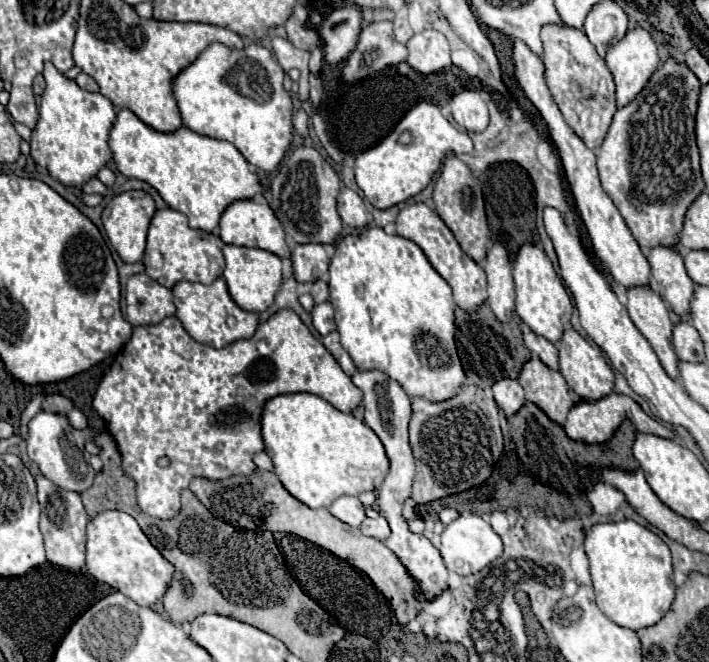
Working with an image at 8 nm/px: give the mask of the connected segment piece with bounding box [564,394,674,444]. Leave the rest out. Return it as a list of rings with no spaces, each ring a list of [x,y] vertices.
[[[610,394],[610,396],[606,396],[602,400],[596,400],[596,402],[588,402],[588,400],[578,402],[568,414],[568,420],[564,424],[564,432],[568,434],[568,438],[584,442],[584,444],[604,444],[604,442],[608,442],[614,436],[614,430],[624,420],[632,420],[636,424],[638,432],[646,432],[646,434],[654,434],[654,436],[660,436],[660,438],[674,440],[674,432],[672,430],[668,430],[666,426],[658,424],[654,418],[650,418],[646,412],[642,412],[642,408],[632,398],[622,396],[622,394]]]

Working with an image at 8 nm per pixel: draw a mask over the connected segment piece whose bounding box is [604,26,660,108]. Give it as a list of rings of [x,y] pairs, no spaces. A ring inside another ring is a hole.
[[[640,26],[628,30],[624,38],[620,38],[616,44],[612,44],[608,48],[604,60],[606,60],[606,64],[614,76],[614,82],[616,82],[616,104],[618,104],[618,108],[632,102],[638,96],[638,92],[642,90],[642,86],[646,86],[650,74],[654,74],[654,70],[660,66],[656,44],[654,44],[652,36],[648,34],[648,30],[644,30]]]

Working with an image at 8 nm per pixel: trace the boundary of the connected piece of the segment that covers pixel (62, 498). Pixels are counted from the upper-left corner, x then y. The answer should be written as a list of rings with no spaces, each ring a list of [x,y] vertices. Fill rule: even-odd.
[[[36,476],[36,484],[38,484],[38,502],[42,506],[40,530],[44,536],[48,562],[62,566],[64,570],[70,570],[70,572],[82,570],[84,556],[86,556],[86,524],[90,518],[84,510],[80,494],[62,490],[62,488],[54,486],[48,478],[42,478],[42,476]]]

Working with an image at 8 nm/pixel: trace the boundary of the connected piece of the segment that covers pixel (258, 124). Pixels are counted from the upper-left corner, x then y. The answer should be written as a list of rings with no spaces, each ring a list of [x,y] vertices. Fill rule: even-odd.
[[[212,44],[196,58],[192,66],[188,66],[176,76],[174,96],[186,128],[202,136],[232,142],[252,166],[272,172],[282,162],[292,142],[294,106],[292,106],[290,94],[282,86],[282,80],[284,80],[284,70],[274,60],[272,52],[266,50],[264,46],[250,44],[242,50],[232,50],[232,48],[226,48],[224,44]]]

